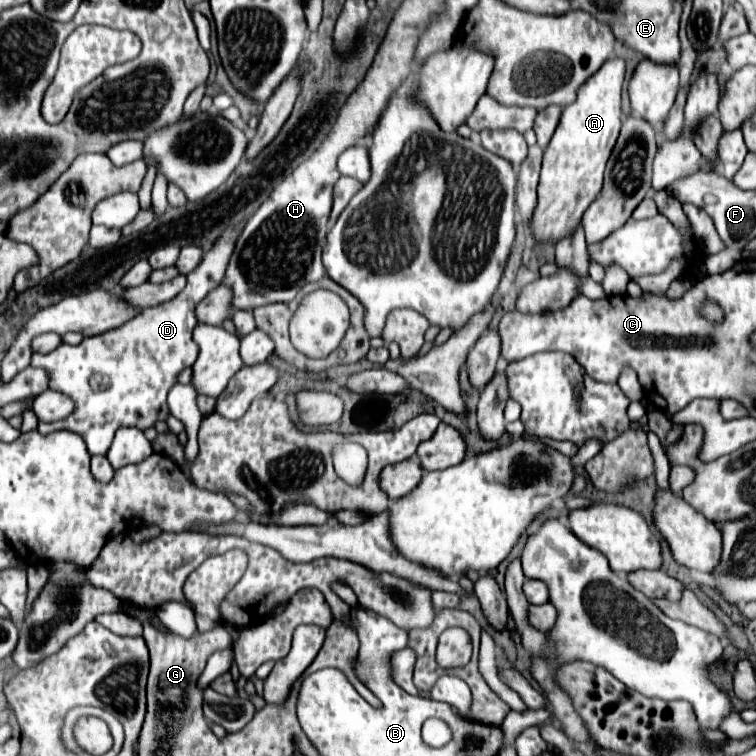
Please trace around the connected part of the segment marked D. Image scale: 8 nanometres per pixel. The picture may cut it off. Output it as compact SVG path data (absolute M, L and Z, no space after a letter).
M245 220L219 234L211 248L203 252L199 266L187 274L185 290L173 300L163 302L161 306L145 308L143 314L135 316L131 322L125 322L115 330L83 338L77 346L63 344L49 354L33 354L31 366L51 372L49 388L75 400L75 412L65 420L52 423L39 421L37 430L41 434L71 430L85 440L89 454L103 456L107 454L117 428L135 426L145 430L151 428L155 420L165 420L169 416L167 392L177 382L177 374L185 366L193 366L199 354L191 338L197 324L195 306L221 284L243 226Z

